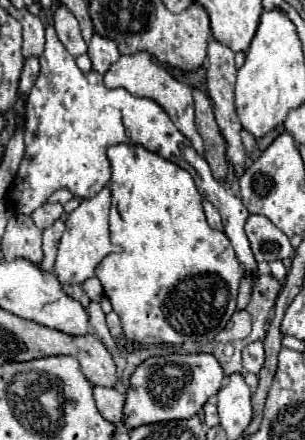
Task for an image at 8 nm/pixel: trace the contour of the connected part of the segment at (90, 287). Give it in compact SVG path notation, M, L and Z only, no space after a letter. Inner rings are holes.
M93 276L93 278L87 278L85 282L83 282L83 290L87 292L87 296L91 298L91 300L95 300L95 302L99 302L101 300L101 296L103 296L103 286L101 286L101 282Z

